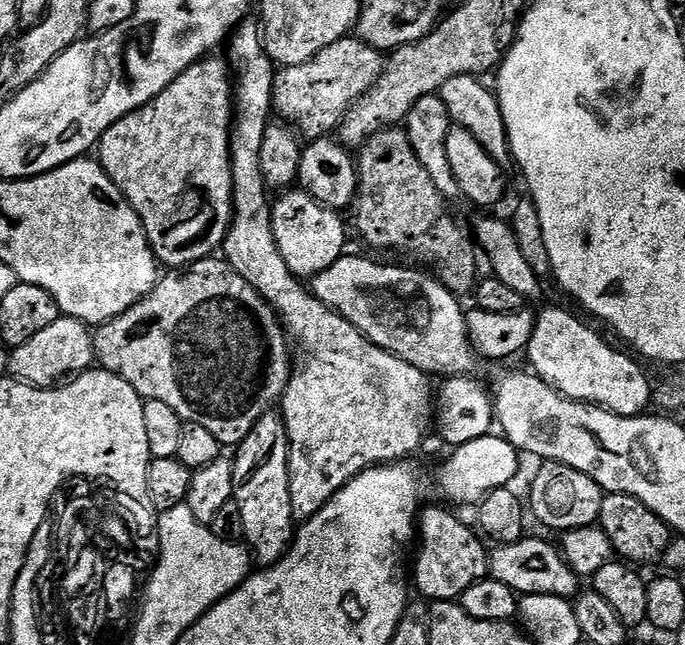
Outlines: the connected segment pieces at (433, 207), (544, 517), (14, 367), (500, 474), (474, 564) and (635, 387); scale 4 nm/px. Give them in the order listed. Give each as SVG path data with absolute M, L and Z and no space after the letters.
M403 127L387 128L374 134L374 138L370 138L370 142L366 142L358 150L358 199L354 204L354 213L356 212L356 228L360 231L361 238L372 248L381 248L384 252L401 252L402 255L417 260L412 261L417 265L433 264L440 283L449 288L453 296L464 298L478 283L478 248L473 237L469 233L467 236L456 225L448 208L451 208L449 201L444 199L438 186L430 182L430 174L426 174L422 162L418 162L418 154L414 154L414 146L410 146L407 131Z
M544 462L539 467L536 477L532 480L532 493L526 496L531 515L532 512L536 515L537 522L544 528L553 528L557 534L593 527L598 521L606 495L604 489L598 486L598 482L582 474L582 470L574 470L565 464Z
M61 315L46 330L41 330L30 338L30 342L22 342L22 346L11 349L8 358L8 370L11 379L19 380L21 384L29 384L32 388L59 388L75 380L77 376L89 371L96 360L96 342L89 326L74 317Z
M500 434L482 436L476 441L457 447L452 457L440 468L444 492L453 500L453 505L479 505L482 499L496 488L512 484L520 468L521 453Z
M425 507L418 516L418 548L420 544L420 553L416 556L416 580L414 576L414 588L421 592L424 596L429 596L429 601L435 602L438 600L454 600L459 601L463 597L466 590L470 590L470 586L474 586L478 581L485 579L490 572L490 552L486 547L484 549L485 541L478 535L477 529L471 528L470 526L464 526L461 522L458 522L455 511L449 510L447 512L444 508L428 508Z
M544 308L535 317L526 349L531 371L551 388L571 400L599 404L619 416L639 416L649 407L654 391L648 376L627 351L611 348L592 328L587 328L564 308Z

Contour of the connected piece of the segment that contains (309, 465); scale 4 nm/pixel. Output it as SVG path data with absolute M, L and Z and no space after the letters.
M252 18L243 20L242 23L236 27L235 32L232 33L226 44L229 56L227 56L227 59L234 69L234 123L230 137L230 147L232 150L232 225L228 228L228 236L224 239L222 245L222 256L237 274L242 278L246 278L246 282L250 282L250 286L254 286L254 290L258 290L260 297L262 297L262 299L275 310L276 315L280 317L280 323L284 325L285 333L294 341L295 347L296 344L300 347L301 356L298 356L298 363L295 365L292 377L288 383L288 388L284 391L284 398L280 401L278 408L283 415L286 434L288 435L288 469L290 470L290 506L292 507L292 518L293 521L303 522L309 520L314 514L318 514L318 510L322 510L322 506L326 506L326 502L330 502L330 498L334 498L334 494L338 494L338 490L342 490L346 487L358 473L366 471L367 468L375 468L382 464L407 461L409 459L408 455L410 455L411 452L419 450L420 443L423 442L424 435L427 434L428 428L430 432L434 424L434 388L428 385L428 383L430 383L430 377L427 372L410 366L410 362L406 362L402 358L398 358L394 354L382 350L374 342L370 342L346 318L339 316L333 308L326 306L317 296L312 295L311 291L306 287L305 281L301 279L301 277L295 276L290 270L290 266L286 266L282 254L278 250L278 242L274 238L274 226L272 225L270 190L265 186L264 179L262 178L262 138L266 138L266 130L269 124L273 123L274 120L272 94L276 90L278 68L269 58L268 51L264 48L261 25L257 23L257 21L255 24L254 20L255 19Z

